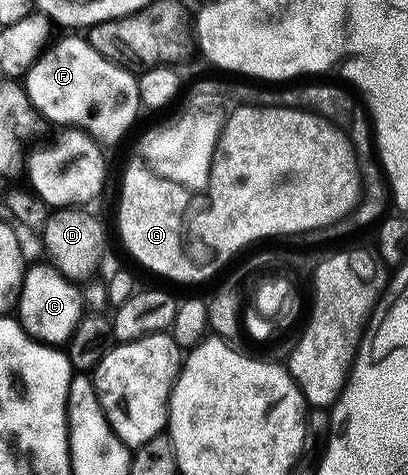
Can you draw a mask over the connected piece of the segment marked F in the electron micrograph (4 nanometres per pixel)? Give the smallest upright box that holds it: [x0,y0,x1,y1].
[25,37,144,144]

